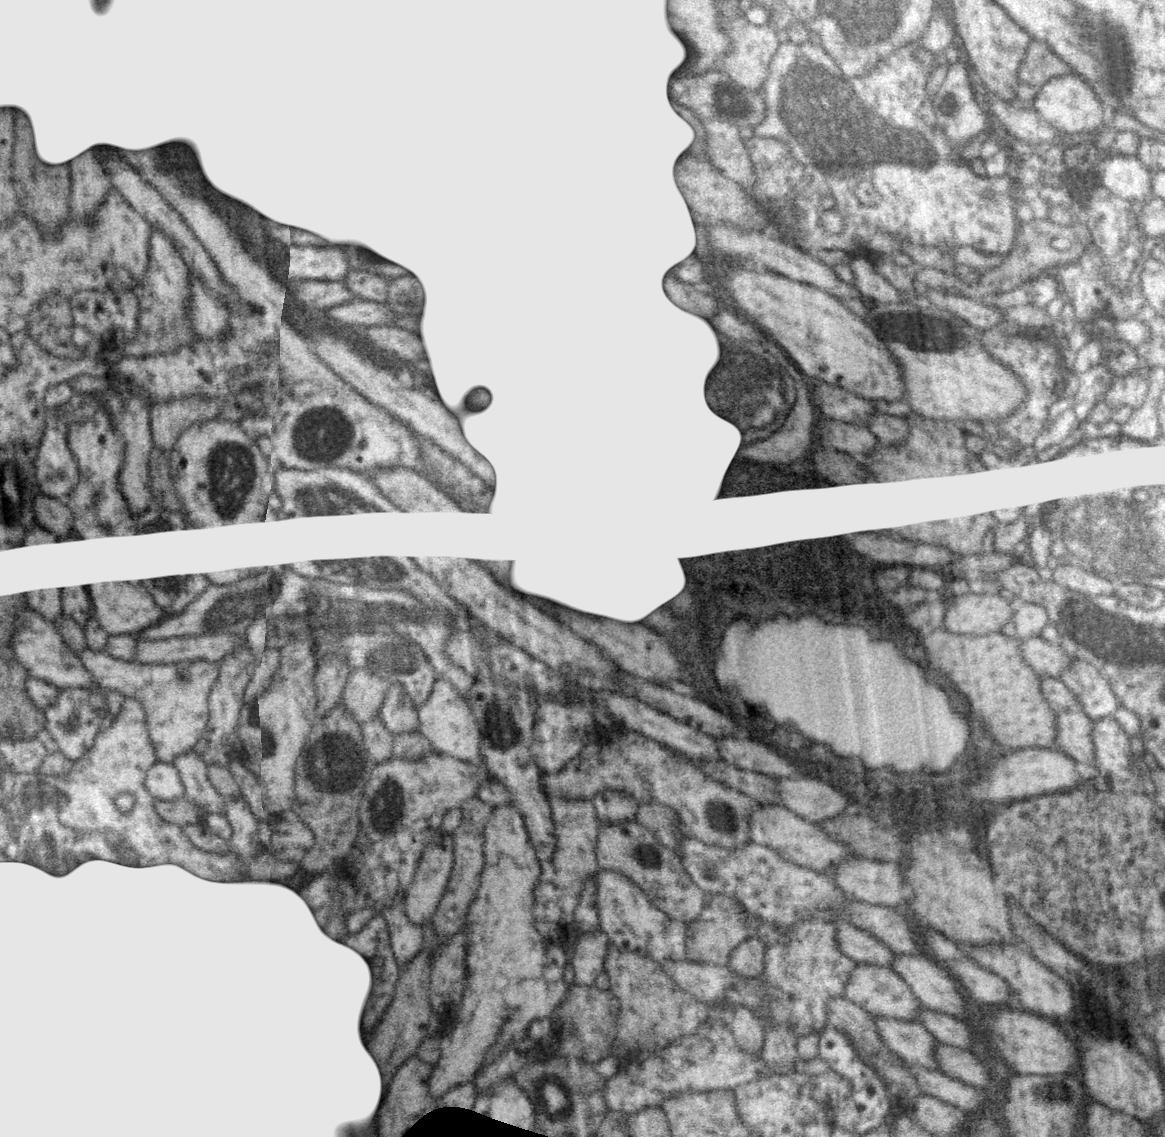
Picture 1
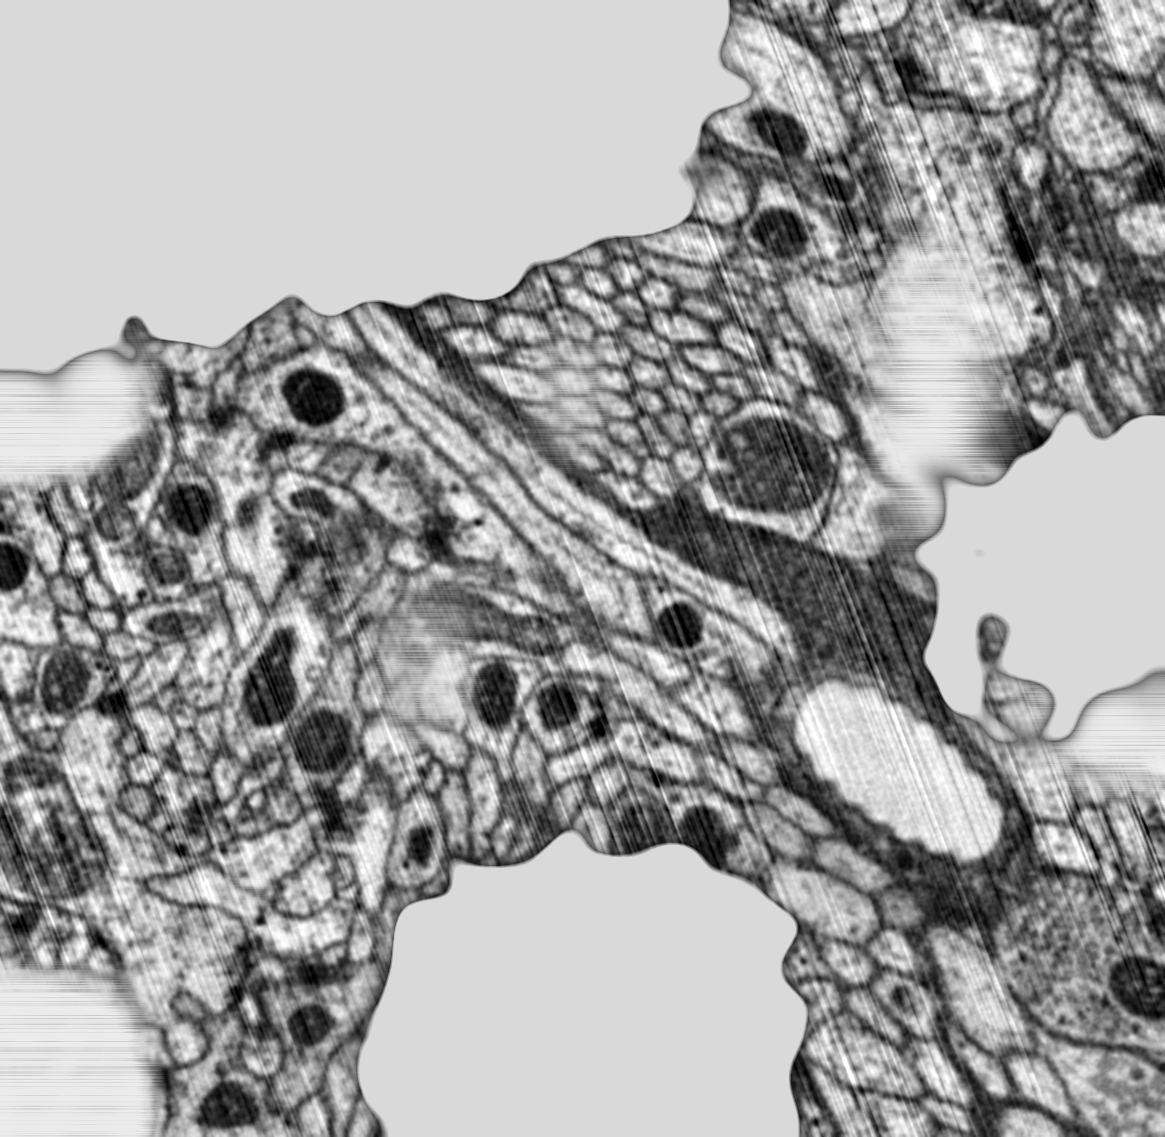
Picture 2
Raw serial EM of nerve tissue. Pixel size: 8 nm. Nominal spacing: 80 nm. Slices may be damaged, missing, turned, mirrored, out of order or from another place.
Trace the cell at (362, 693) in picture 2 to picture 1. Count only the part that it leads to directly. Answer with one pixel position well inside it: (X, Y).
(377, 740)

